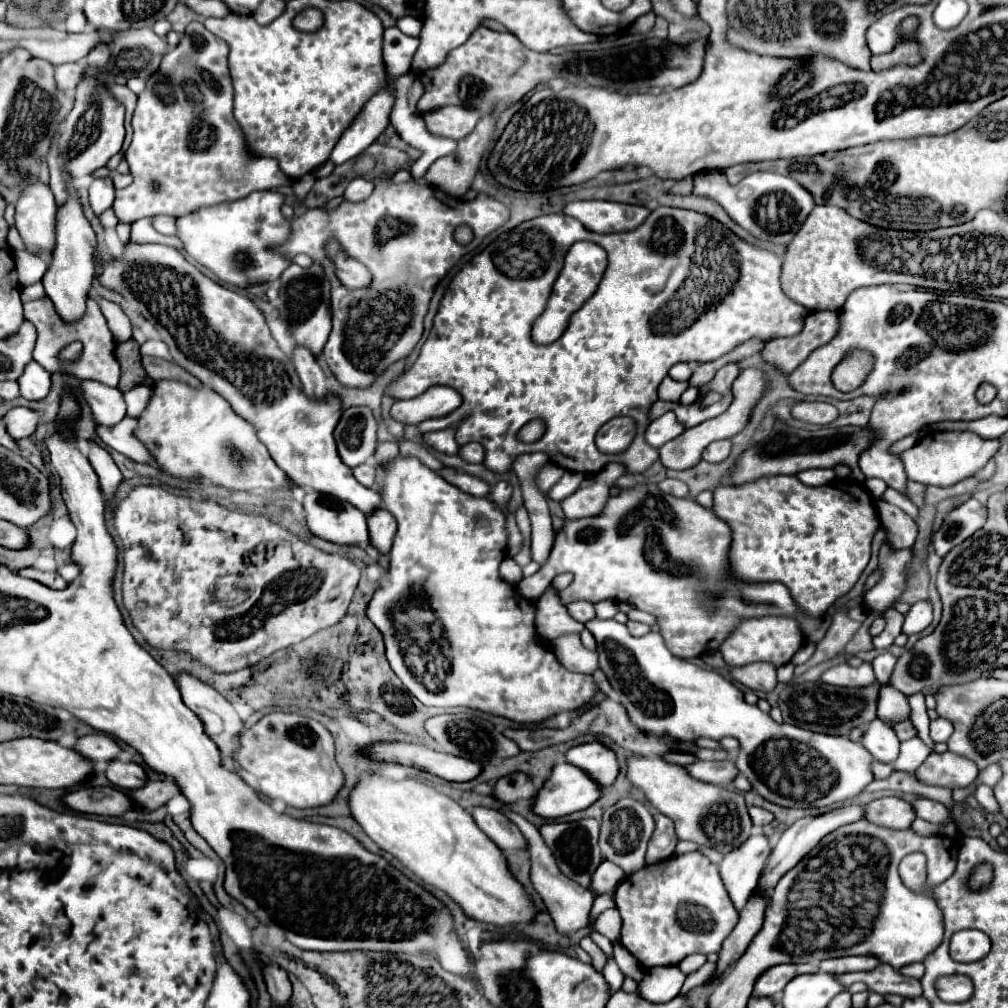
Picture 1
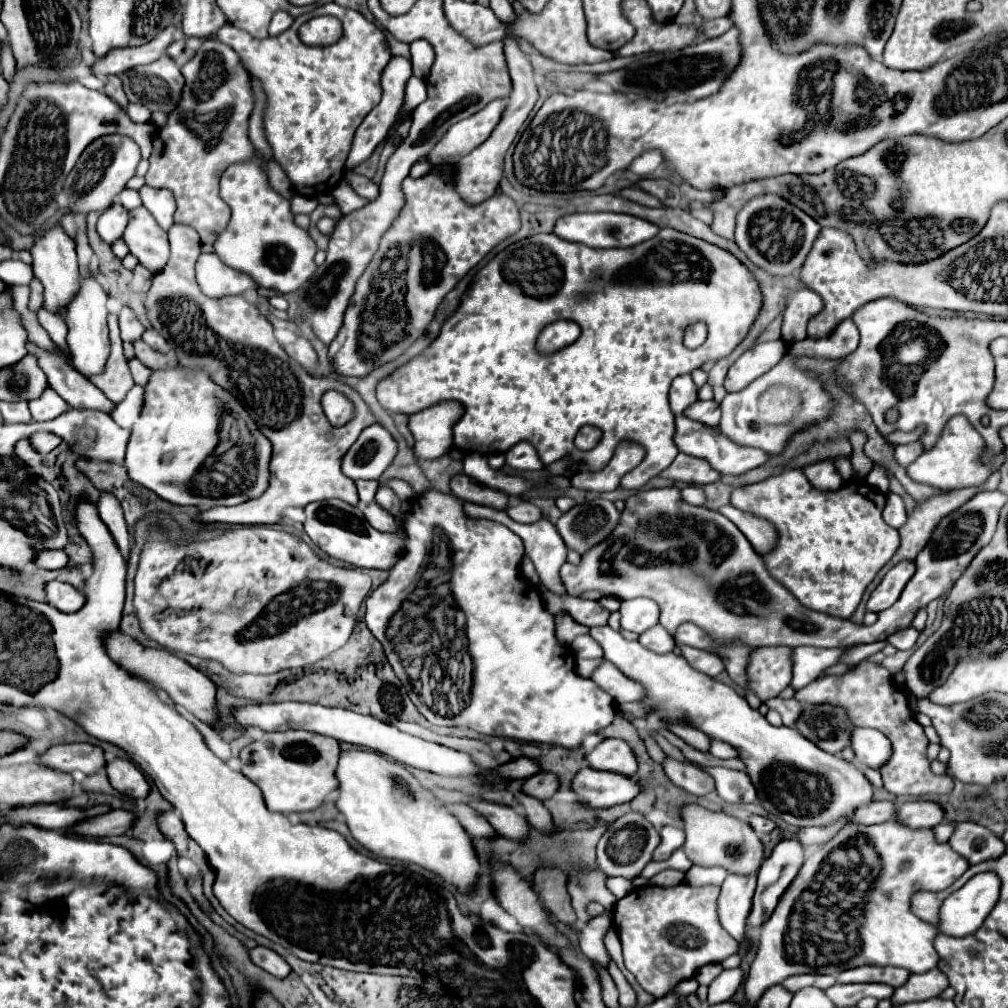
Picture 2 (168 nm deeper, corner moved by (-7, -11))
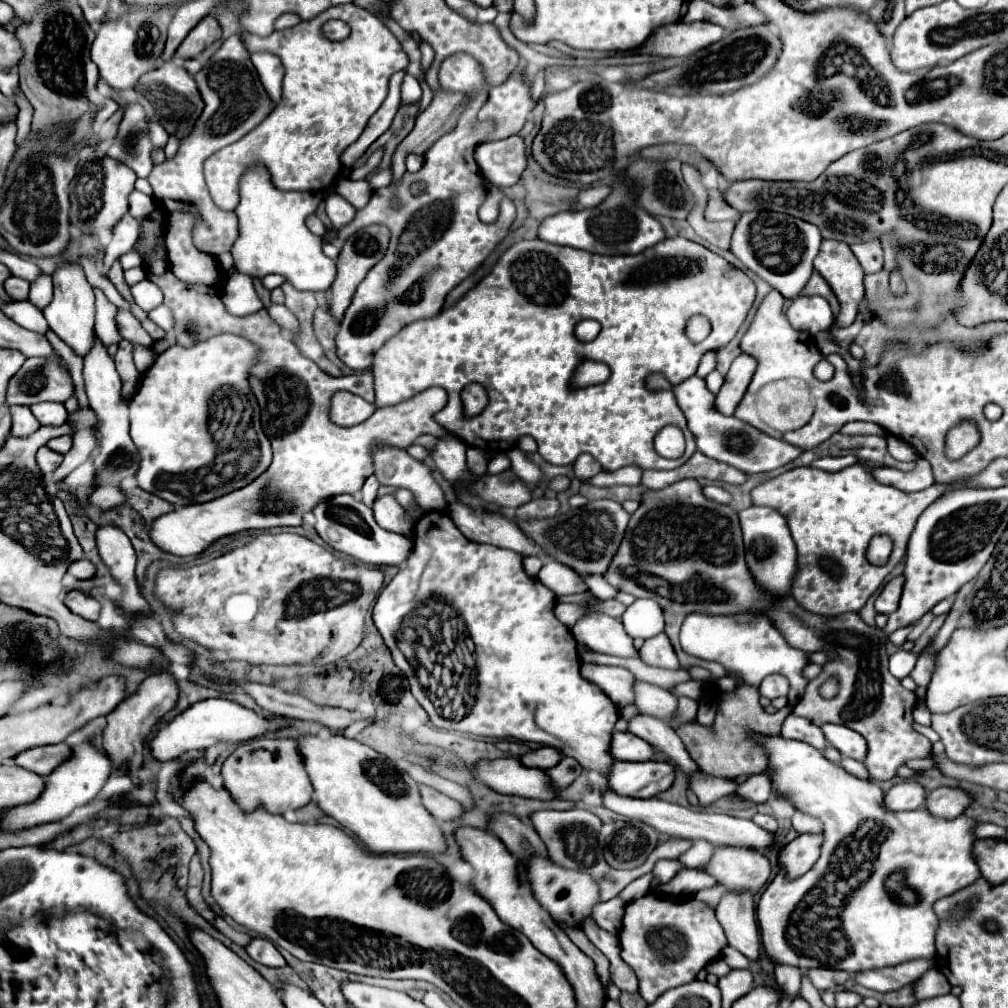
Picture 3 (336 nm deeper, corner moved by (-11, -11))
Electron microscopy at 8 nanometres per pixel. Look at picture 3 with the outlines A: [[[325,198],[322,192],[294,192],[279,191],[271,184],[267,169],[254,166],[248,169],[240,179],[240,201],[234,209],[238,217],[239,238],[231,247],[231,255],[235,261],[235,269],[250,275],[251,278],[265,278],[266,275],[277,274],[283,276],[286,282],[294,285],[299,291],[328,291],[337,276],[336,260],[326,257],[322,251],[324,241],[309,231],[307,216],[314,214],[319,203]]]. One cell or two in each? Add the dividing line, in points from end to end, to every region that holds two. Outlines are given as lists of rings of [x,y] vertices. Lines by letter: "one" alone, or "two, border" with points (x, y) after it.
A: one

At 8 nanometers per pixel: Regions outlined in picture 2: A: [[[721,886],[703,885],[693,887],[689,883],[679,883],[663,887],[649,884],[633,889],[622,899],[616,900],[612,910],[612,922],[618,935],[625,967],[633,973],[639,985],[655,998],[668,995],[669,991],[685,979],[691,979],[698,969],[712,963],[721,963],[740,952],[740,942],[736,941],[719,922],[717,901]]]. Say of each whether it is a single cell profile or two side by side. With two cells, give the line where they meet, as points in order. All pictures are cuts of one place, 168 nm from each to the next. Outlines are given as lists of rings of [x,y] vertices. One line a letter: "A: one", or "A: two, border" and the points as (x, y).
A: one

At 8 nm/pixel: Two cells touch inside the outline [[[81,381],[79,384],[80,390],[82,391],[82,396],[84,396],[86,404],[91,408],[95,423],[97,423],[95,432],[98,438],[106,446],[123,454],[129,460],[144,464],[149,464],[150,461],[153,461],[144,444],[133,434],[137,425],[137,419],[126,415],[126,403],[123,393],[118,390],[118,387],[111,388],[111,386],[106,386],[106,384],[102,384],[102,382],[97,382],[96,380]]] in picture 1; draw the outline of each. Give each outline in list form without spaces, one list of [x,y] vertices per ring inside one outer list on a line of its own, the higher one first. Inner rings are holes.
[[[81,380],[80,390],[90,406],[95,423],[115,426],[126,415],[126,403],[118,387],[111,388],[96,380]]]
[[[127,415],[115,426],[97,424],[95,432],[98,438],[112,450],[134,462],[149,464],[153,458],[140,439],[133,434],[136,425],[137,419]]]

